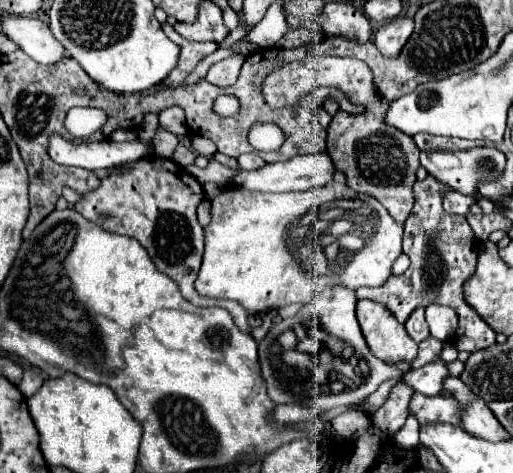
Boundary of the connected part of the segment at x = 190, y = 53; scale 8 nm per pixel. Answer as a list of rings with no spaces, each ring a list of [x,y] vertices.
[[[162,24],[162,28],[164,28],[166,36],[172,38],[180,46],[180,60],[178,60],[178,66],[168,76],[170,82],[182,82],[204,56],[208,56],[210,52],[214,52],[214,48],[218,48],[216,42],[192,42],[192,40],[186,40],[180,34],[176,34],[170,24]]]

